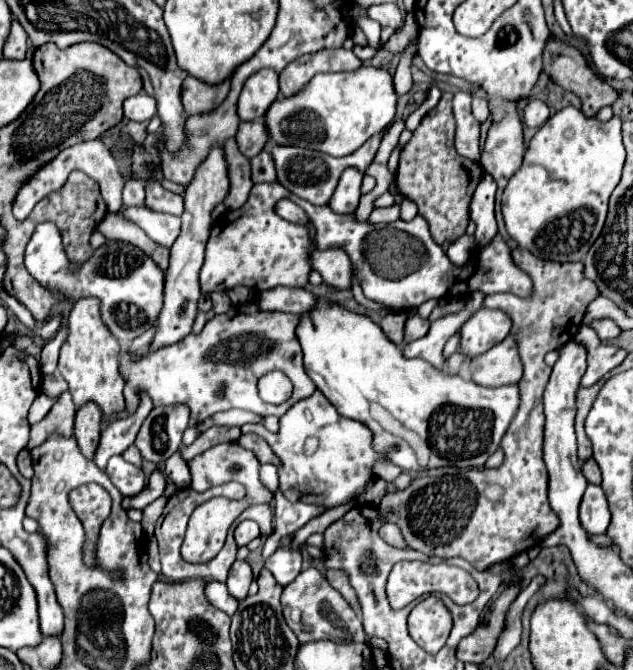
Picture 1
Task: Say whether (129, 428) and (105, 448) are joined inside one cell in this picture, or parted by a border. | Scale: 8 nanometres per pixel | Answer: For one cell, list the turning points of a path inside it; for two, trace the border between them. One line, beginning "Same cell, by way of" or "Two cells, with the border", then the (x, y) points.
Same cell, by way of (120, 441)

